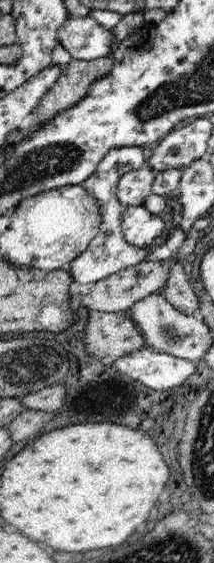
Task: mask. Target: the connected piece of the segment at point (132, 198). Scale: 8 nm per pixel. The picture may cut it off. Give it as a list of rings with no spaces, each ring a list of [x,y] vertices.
[[[147,165],[123,175],[118,185],[119,202],[124,207],[129,205],[143,206],[144,200],[153,194],[152,186],[155,177],[156,171]]]

